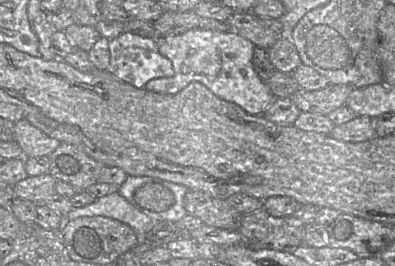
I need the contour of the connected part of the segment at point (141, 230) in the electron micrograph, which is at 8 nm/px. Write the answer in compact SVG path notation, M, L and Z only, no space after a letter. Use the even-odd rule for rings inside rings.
M119 192L97 199L82 208L72 209L64 216L64 223L79 217L103 216L130 226L139 237L144 237L153 227L154 221L136 205L127 201Z

